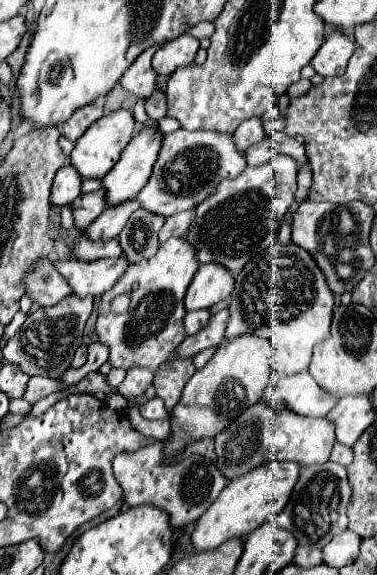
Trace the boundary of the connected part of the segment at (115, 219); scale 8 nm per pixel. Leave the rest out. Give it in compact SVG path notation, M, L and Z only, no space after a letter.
M137 200L135 202L127 202L125 206L107 208L83 234L87 238L91 238L91 240L111 240L111 238L117 238L119 232L125 228L125 222L133 214L133 210L137 210Z

